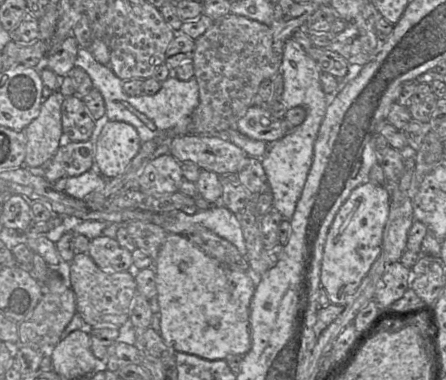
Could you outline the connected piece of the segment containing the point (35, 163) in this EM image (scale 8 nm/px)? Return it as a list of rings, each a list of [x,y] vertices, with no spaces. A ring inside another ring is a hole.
[[[53,91],[42,102],[38,116],[24,129],[26,168],[45,167],[64,142],[61,117],[64,99],[60,91]]]

